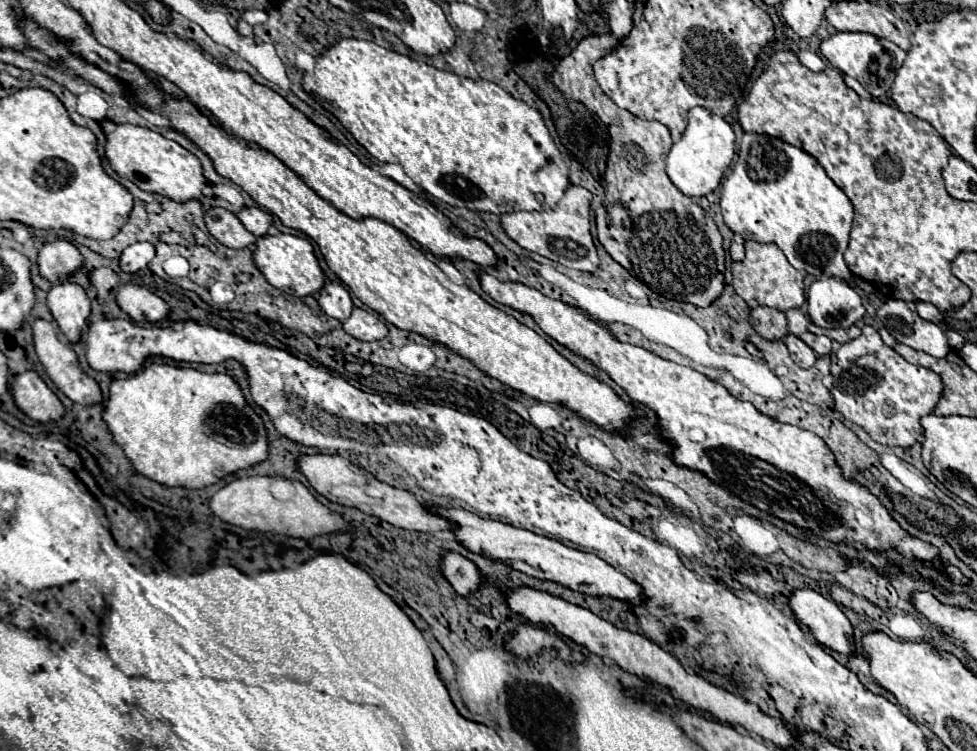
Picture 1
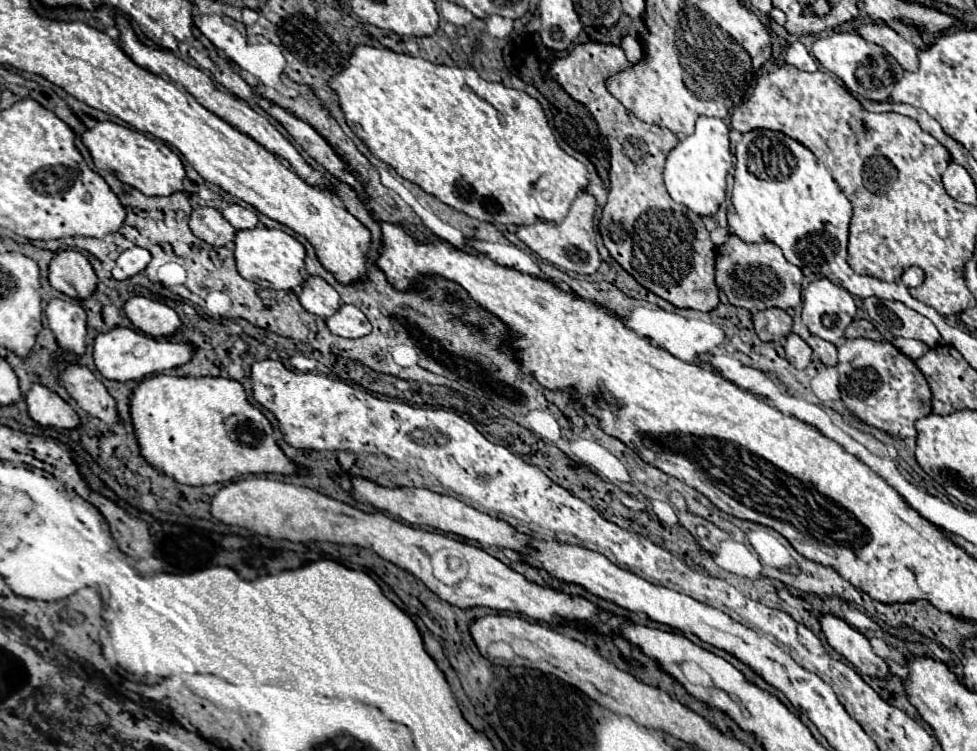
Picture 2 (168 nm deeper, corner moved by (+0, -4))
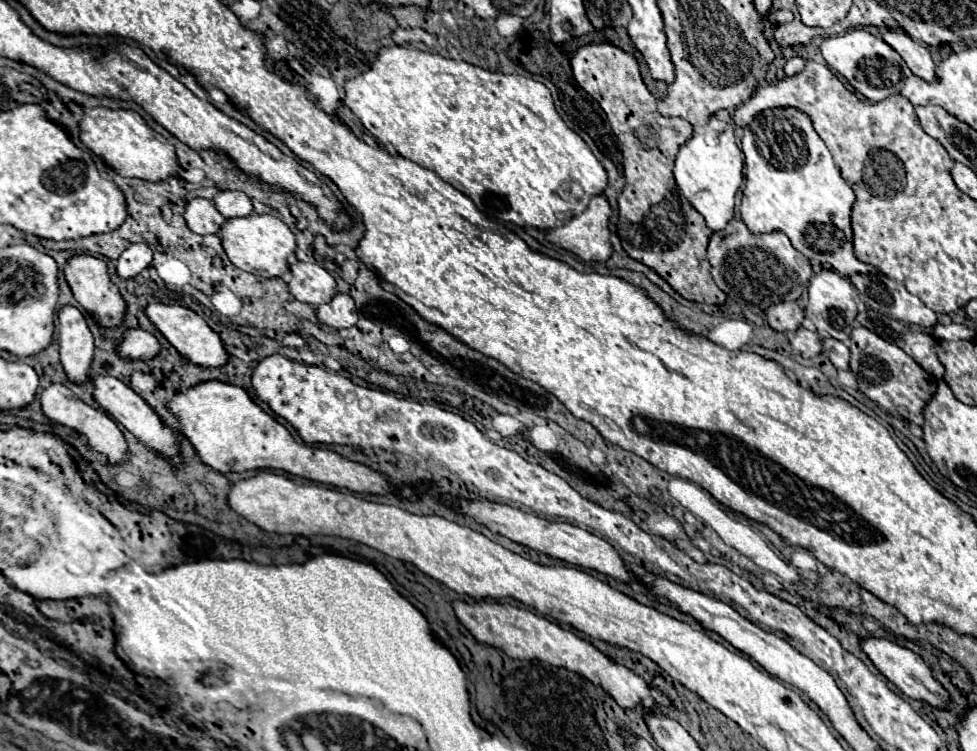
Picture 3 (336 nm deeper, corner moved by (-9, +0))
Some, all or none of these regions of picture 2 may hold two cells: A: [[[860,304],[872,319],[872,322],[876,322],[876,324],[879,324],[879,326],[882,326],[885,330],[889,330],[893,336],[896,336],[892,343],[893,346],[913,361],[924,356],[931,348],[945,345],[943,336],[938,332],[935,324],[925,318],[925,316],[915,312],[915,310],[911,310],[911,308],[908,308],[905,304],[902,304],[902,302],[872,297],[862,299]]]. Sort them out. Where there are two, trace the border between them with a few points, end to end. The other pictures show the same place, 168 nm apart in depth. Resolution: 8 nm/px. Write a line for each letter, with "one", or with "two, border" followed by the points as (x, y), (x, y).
A: two, border (896, 337), (900, 336), (917, 340), (929, 349)

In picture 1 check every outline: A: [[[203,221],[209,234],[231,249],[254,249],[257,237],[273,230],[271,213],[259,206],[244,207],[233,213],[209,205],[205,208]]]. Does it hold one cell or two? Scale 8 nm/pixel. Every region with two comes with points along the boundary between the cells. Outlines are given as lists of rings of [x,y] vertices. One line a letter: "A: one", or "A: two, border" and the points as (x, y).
A: two, border (235, 213), (234, 215), (238, 221), (256, 237)

